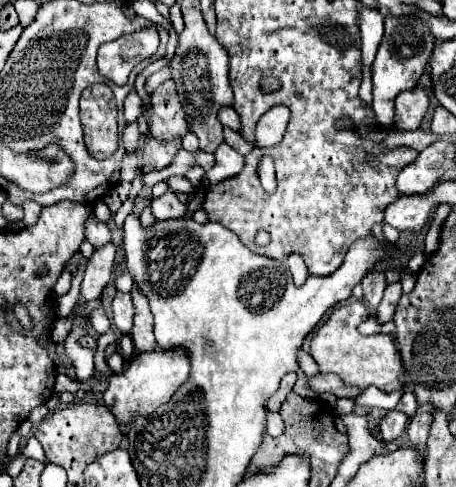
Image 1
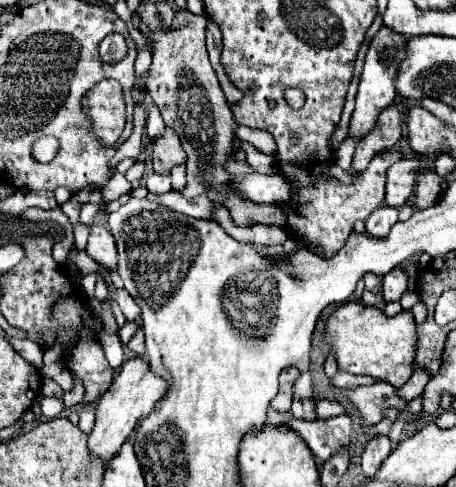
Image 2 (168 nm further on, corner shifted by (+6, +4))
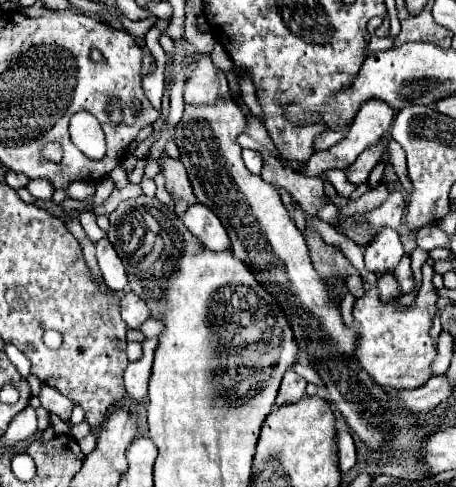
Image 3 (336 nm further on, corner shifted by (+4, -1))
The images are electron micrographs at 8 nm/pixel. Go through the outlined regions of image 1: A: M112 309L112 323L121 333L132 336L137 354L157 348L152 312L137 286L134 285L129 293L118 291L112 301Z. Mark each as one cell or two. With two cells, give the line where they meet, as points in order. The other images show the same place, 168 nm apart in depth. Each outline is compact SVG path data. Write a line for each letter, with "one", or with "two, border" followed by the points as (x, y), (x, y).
A: two, border (131, 292), (134, 314), (129, 334)

